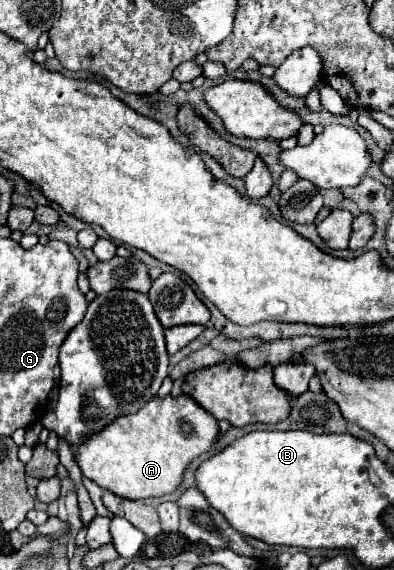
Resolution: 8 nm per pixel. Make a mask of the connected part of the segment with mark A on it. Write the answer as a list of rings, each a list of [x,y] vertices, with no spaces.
[[[181,393],[179,397],[167,395],[163,399],[153,397],[153,401],[149,401],[149,405],[133,413],[133,417],[121,417],[121,421],[113,421],[113,425],[109,425],[109,429],[101,429],[101,433],[97,433],[93,441],[85,441],[81,449],[75,449],[75,461],[81,467],[83,475],[95,481],[101,489],[107,489],[125,499],[159,497],[165,493],[173,493],[179,487],[181,475],[189,461],[209,451],[217,435],[217,419],[211,413],[207,413],[201,405],[197,405],[197,401],[187,393]]]

